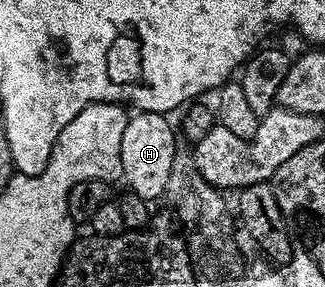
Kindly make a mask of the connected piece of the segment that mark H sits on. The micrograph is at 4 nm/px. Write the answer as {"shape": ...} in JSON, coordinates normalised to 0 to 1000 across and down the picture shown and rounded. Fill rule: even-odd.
{"shape":[[[489,387],[415,390],[397,404],[385,460],[375,463],[372,620],[394,638],[391,662],[403,676],[437,686],[458,707],[477,704],[480,690],[495,690],[514,669],[523,603],[548,537],[548,477],[514,415],[520,411]]]}

